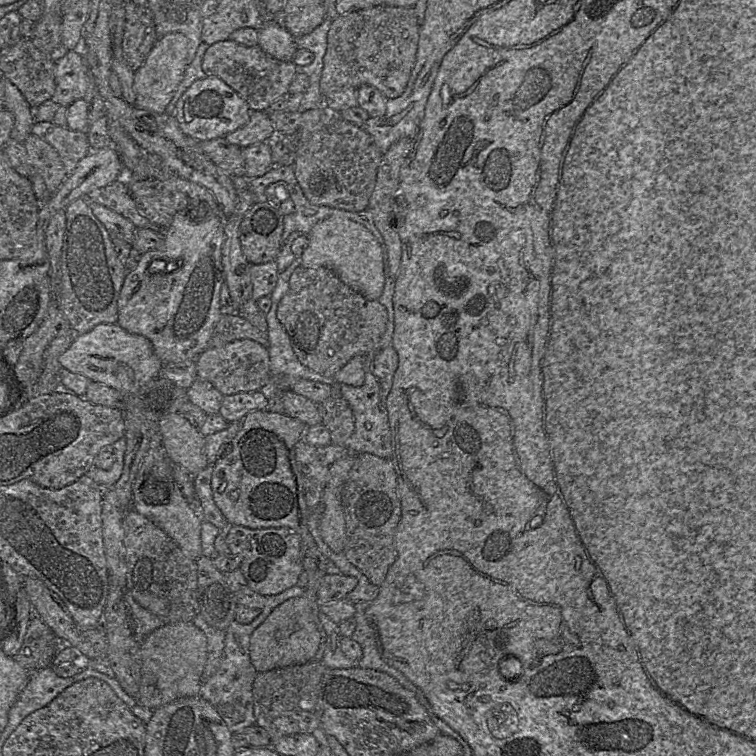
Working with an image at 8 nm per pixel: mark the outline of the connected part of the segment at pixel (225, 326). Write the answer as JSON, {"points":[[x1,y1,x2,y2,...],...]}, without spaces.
{"points":[[222,315,217,322,209,347,221,347,236,340,249,339,268,348,268,334,239,315]]}

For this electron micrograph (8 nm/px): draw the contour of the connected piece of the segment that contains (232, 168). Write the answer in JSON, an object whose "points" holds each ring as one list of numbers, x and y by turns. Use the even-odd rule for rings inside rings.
{"points":[[225,137,199,142,202,151,225,173,231,177,244,176,244,148,229,143]]}

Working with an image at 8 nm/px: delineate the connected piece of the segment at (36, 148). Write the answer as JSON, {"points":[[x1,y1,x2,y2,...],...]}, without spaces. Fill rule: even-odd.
{"points":[[33,133,21,142,9,139,2,152,20,175,28,178,33,174,40,175,49,195,57,192,67,178,57,151]]}

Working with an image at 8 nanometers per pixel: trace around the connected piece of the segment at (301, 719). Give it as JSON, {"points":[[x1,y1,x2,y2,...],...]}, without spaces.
{"points":[[310,661,303,665,258,673,252,689,255,725,268,732,271,744,283,736,312,734,321,727,320,681,325,668,321,661]]}

